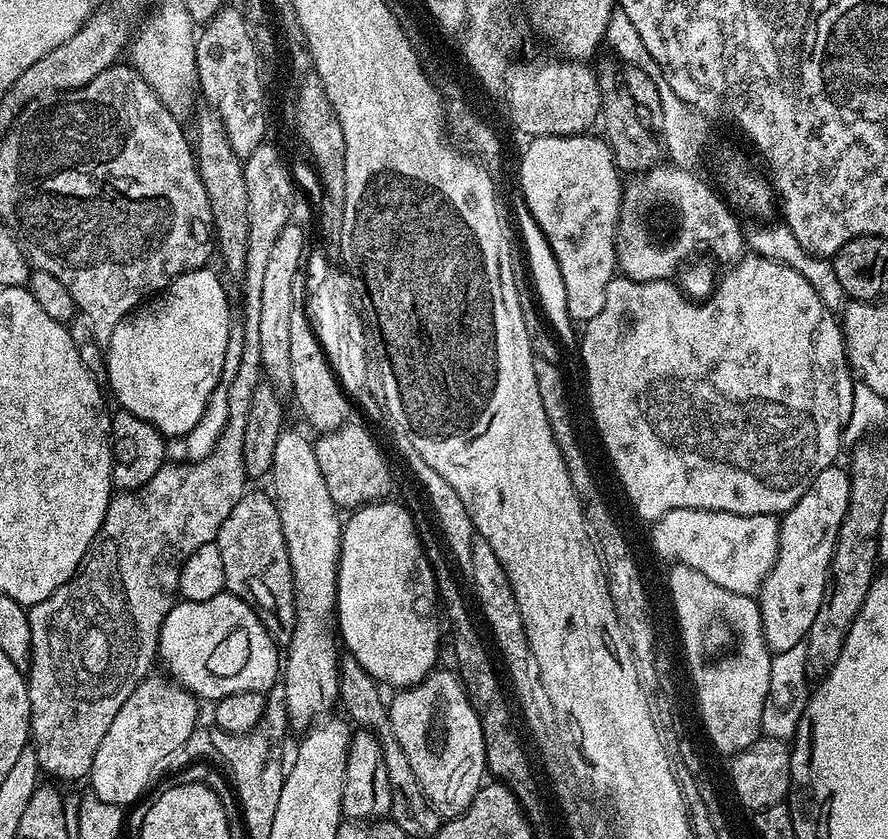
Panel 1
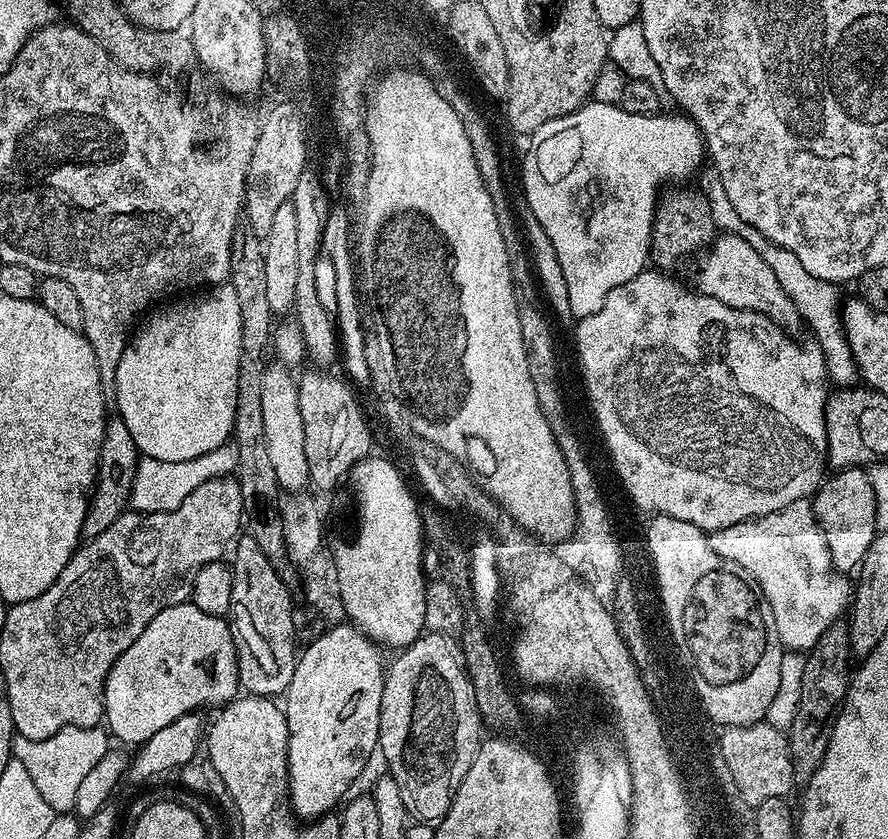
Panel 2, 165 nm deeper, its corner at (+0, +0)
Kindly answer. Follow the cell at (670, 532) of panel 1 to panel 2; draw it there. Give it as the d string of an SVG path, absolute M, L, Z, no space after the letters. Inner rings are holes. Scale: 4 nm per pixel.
M811 499L790 502L781 512L726 526L711 533L708 544L714 554L742 566L758 582L770 610L774 610L774 622L785 649L807 653L830 626L837 624L843 617L840 615L849 611L853 585L832 565L828 538L816 523Z

